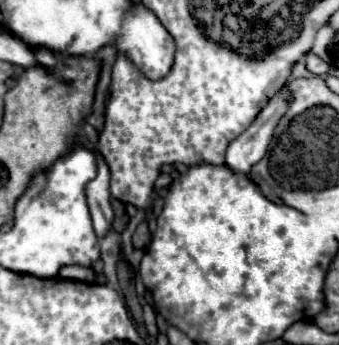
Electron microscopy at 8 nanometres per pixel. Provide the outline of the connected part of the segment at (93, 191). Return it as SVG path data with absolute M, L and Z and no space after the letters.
M97 155L97 177L87 183L87 205L93 221L93 229L97 237L103 237L113 223L113 209L111 209L111 193L109 193L109 167L107 163Z

